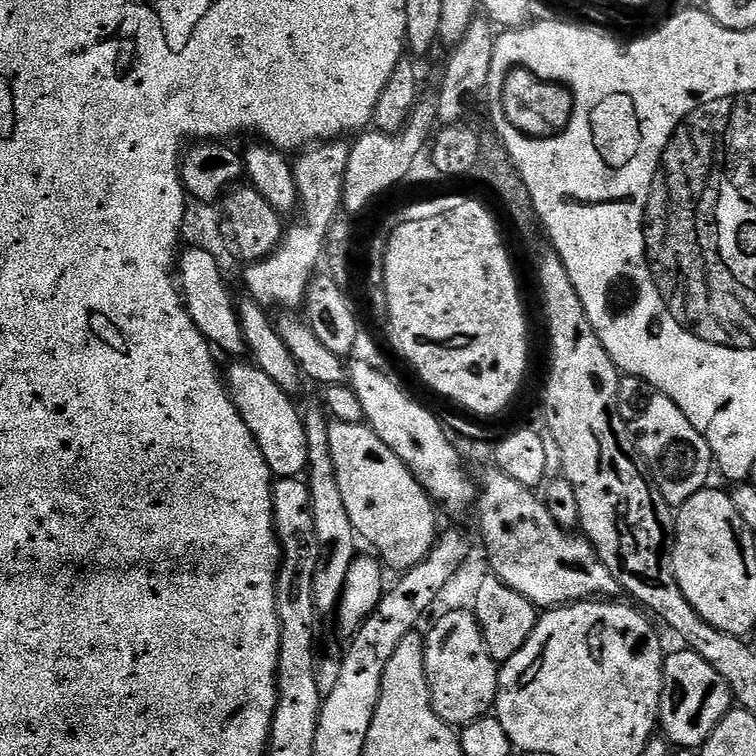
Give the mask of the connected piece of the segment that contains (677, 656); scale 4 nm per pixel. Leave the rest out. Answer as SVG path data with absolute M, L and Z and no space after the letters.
M669 651L664 658L658 724L669 745L699 750L704 747L710 734L714 734L718 722L722 722L725 714L732 711L734 697L730 686L726 686L726 678L722 678L722 674L718 674L718 670L714 670L706 658L696 652L679 651Z

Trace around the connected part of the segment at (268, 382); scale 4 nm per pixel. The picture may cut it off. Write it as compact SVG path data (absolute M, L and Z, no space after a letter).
M232 362L228 372L226 368L226 387L232 397L238 414L242 414L242 422L254 434L258 446L262 450L262 458L270 466L273 477L296 478L308 467L308 447L306 446L306 430L301 409L292 405L293 397L273 382L270 377L251 362Z

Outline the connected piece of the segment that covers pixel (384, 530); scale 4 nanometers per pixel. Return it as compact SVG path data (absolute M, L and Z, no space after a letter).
M332 420L328 437L338 491L346 505L346 514L350 514L350 522L354 522L357 537L376 548L375 555L385 565L393 564L399 570L407 570L421 564L436 545L437 509L432 497L416 481L416 475L367 423Z

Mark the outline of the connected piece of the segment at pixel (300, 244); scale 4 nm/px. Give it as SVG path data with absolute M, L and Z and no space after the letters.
M343 139L331 142L320 142L309 146L299 153L294 160L294 169L299 192L299 203L304 212L304 224L296 224L287 229L279 248L267 256L243 269L244 284L248 287L247 295L269 310L298 309L305 303L305 296L313 277L317 275L316 263L322 259L327 242L327 232L343 202L343 182L346 179L346 168L349 145Z

